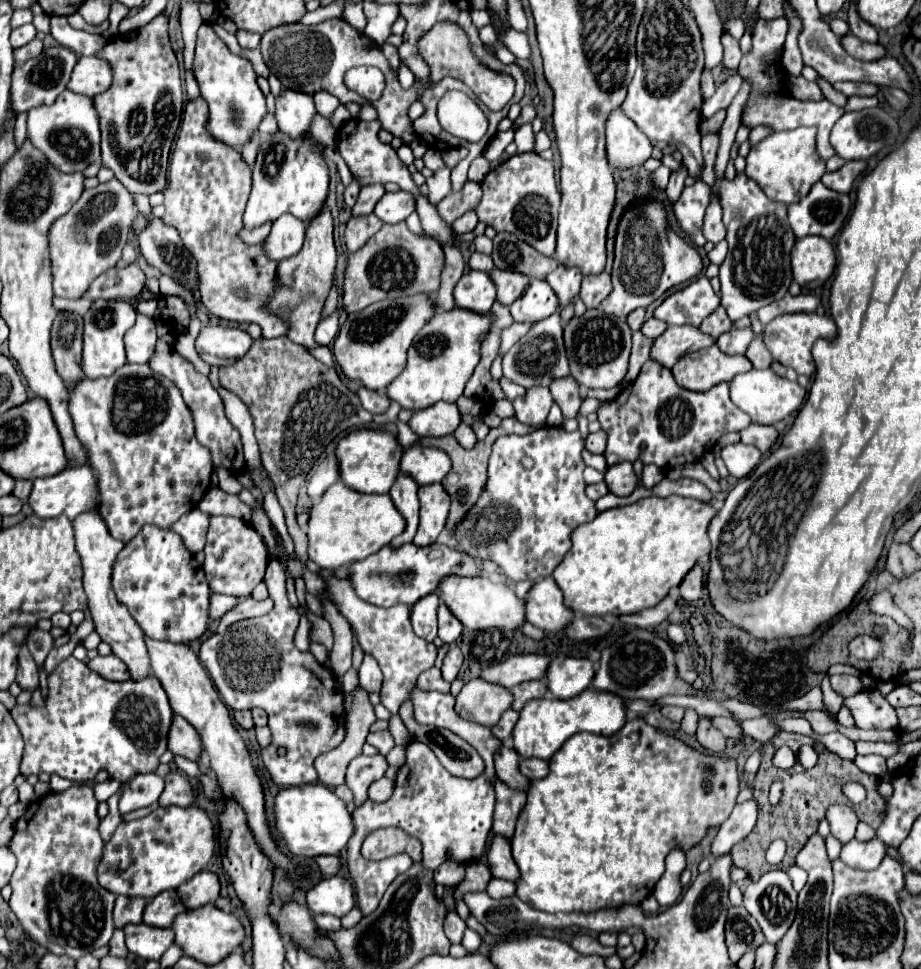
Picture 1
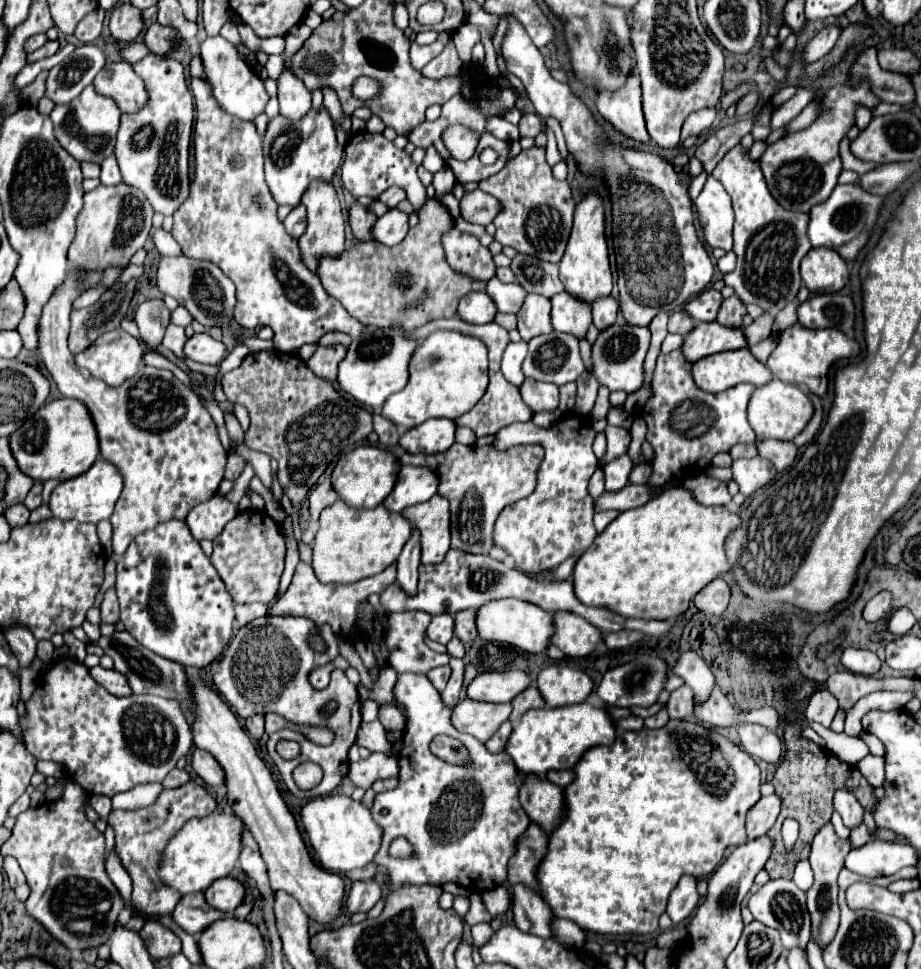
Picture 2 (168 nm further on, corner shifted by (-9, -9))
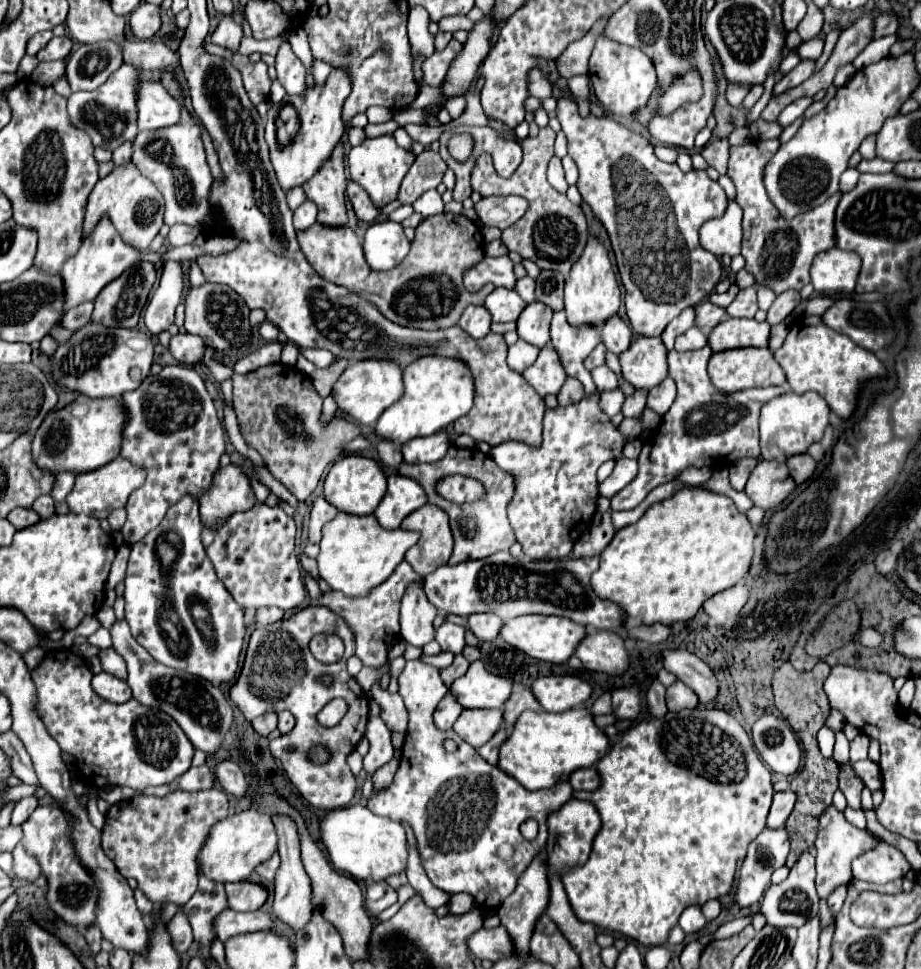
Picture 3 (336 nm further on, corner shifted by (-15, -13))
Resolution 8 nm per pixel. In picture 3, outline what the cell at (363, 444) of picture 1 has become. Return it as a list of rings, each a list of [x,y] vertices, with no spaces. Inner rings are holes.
[[[359,455],[341,457],[331,467],[331,471],[325,479],[327,501],[333,501],[333,505],[339,511],[345,511],[351,515],[371,515],[377,509],[377,505],[381,503],[385,491],[387,491],[387,475],[383,473],[381,465],[369,457],[359,457]]]

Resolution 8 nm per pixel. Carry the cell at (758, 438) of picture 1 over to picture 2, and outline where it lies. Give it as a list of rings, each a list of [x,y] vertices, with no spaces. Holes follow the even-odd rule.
[[[761,441],[757,443],[757,449],[759,449],[759,455],[773,461],[773,465],[779,471],[785,471],[787,467],[791,467],[799,453],[797,445],[789,441]]]

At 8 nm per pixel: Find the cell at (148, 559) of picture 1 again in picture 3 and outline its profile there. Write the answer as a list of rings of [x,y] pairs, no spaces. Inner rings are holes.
[[[185,497],[167,511],[167,517],[159,527],[131,547],[125,575],[125,621],[129,623],[137,643],[157,661],[219,685],[237,675],[239,653],[245,637],[245,619],[243,609],[231,601],[231,595],[215,577],[215,569],[201,543],[201,529],[199,505],[197,501],[191,501],[191,497]]]

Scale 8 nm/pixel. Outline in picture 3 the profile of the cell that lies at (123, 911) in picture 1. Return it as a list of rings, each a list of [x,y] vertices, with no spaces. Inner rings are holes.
[[[215,787],[195,793],[179,791],[179,793],[169,793],[165,797],[137,795],[129,801],[115,803],[107,811],[105,827],[103,827],[103,851],[107,853],[107,857],[111,857],[117,871],[125,879],[133,877],[137,881],[137,887],[145,893],[145,897],[153,905],[165,905],[165,903],[185,905],[197,889],[197,853],[203,847],[207,829],[215,825],[215,821],[227,815],[229,815],[229,797],[225,791],[219,791]]]

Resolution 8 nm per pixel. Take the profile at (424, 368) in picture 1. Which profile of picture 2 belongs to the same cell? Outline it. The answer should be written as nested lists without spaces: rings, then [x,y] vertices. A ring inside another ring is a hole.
[[[435,331],[431,333],[413,353],[409,361],[409,383],[401,393],[389,397],[381,409],[381,415],[395,425],[403,425],[407,429],[421,425],[431,417],[447,417],[457,419],[461,413],[467,413],[485,393],[487,389],[487,351],[485,345],[475,339],[455,331]]]

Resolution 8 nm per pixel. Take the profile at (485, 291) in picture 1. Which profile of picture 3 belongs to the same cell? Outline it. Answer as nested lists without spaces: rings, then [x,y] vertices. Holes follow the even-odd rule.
[[[469,305],[463,315],[459,325],[475,339],[481,339],[489,333],[491,327],[491,313],[483,305]]]

